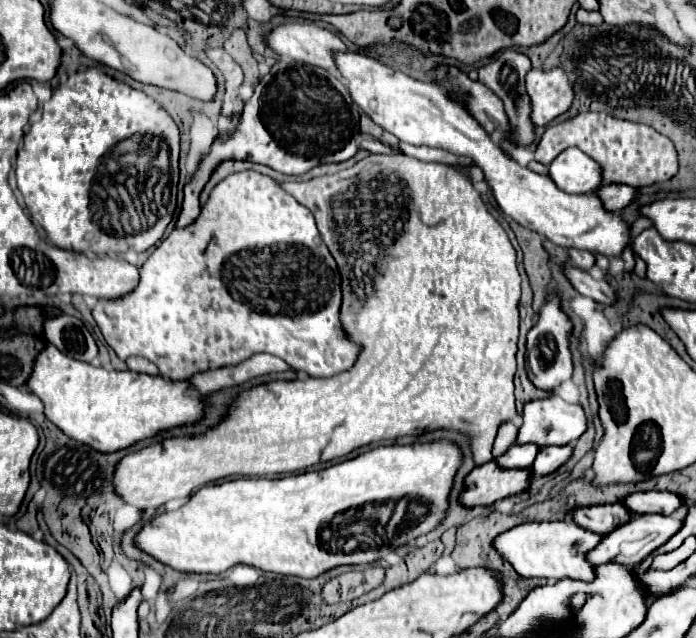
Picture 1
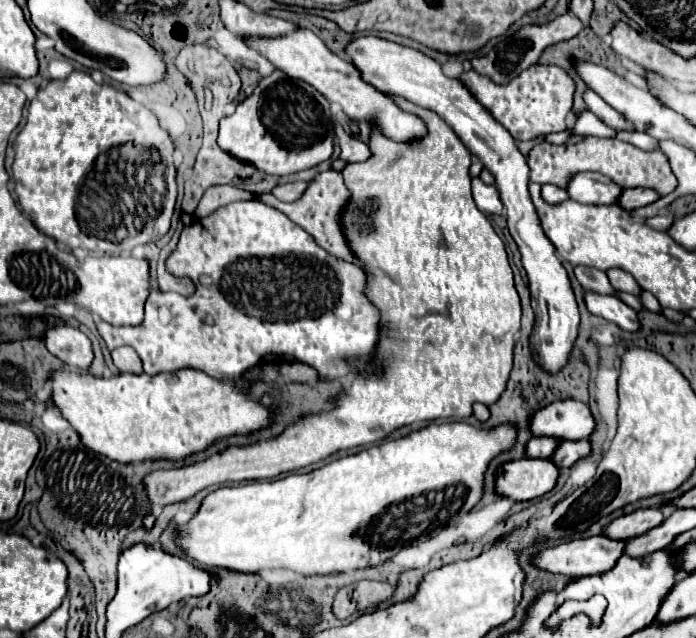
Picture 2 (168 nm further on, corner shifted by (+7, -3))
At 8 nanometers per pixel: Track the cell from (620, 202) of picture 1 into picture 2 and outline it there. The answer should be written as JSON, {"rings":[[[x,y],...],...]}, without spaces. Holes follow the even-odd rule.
{"rings":[[[632,188],[632,190],[624,190],[618,196],[618,206],[624,210],[636,210],[642,208],[646,204],[652,204],[654,200],[658,200],[658,194],[654,190],[646,190],[646,188]]]}

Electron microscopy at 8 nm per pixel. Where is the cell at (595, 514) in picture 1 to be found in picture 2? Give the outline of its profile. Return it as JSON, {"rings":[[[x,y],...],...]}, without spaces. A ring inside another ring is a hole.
{"rings":[[[638,508],[630,514],[618,516],[610,524],[604,526],[602,534],[612,540],[624,540],[628,536],[640,536],[640,532],[648,532],[662,520],[662,512],[658,508]]]}

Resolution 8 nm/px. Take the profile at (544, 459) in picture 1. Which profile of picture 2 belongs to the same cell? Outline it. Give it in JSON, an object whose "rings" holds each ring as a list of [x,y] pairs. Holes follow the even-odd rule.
{"rings":[[[576,440],[576,442],[560,442],[556,452],[552,454],[552,462],[558,468],[570,468],[576,460],[590,454],[590,442],[588,440]]]}

